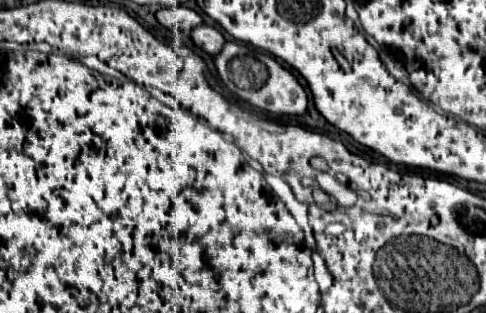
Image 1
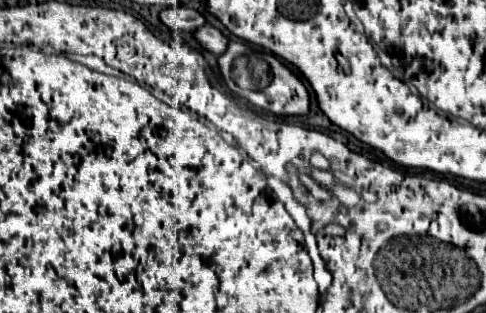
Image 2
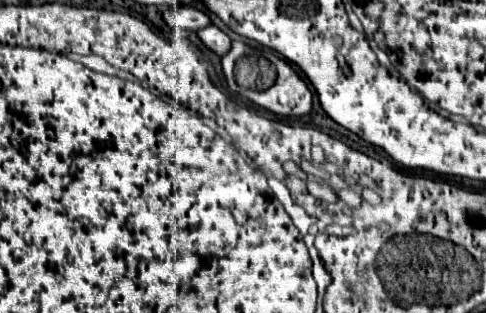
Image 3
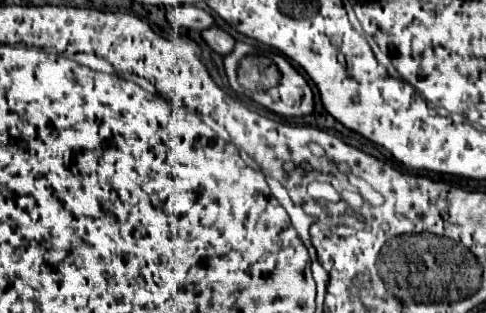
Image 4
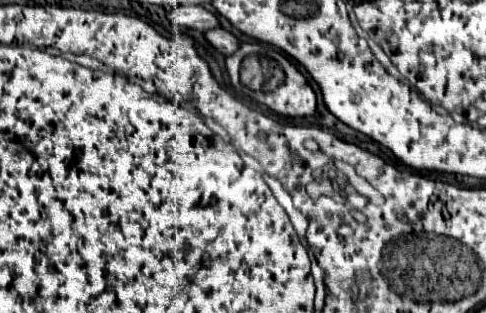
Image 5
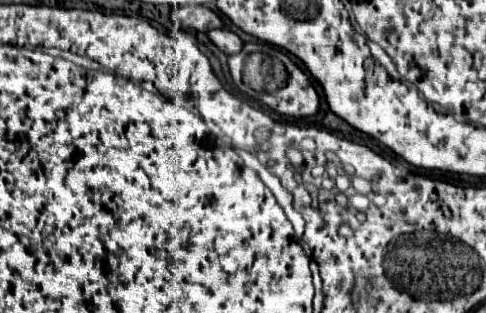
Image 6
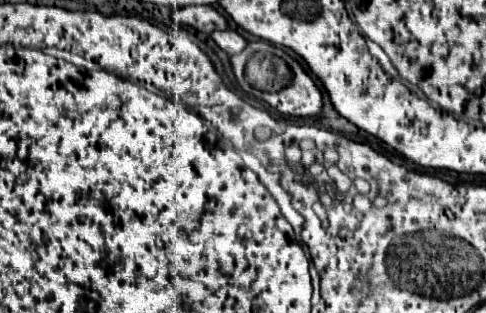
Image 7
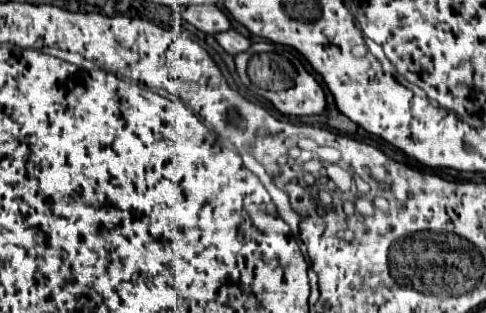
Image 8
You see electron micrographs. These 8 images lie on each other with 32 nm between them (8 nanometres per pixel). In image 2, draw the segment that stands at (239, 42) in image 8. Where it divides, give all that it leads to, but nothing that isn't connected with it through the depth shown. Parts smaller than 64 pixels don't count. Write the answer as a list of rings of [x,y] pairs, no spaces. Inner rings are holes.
[[[202,26],[202,28],[198,28],[196,32],[194,32],[194,38],[198,40],[198,44],[202,46],[202,48],[206,48],[208,52],[212,52],[212,54],[216,54],[216,56],[220,56],[224,50],[226,50],[226,44],[228,44],[228,38],[218,30],[218,28],[214,28],[214,26]]]

